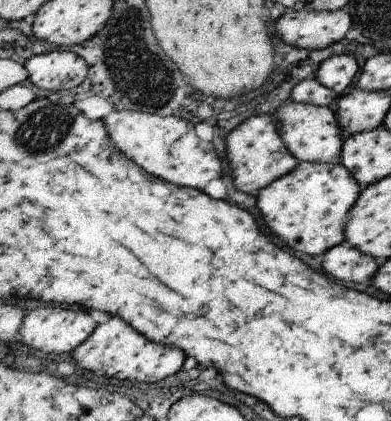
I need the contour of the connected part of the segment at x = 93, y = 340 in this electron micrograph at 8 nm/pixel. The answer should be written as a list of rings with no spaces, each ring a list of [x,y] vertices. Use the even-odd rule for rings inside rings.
[[[111,318],[110,322],[99,326],[97,332],[73,352],[73,356],[86,370],[105,372],[108,377],[120,380],[146,383],[162,382],[177,375],[183,370],[189,357],[181,348],[170,348],[150,340],[122,318]]]

